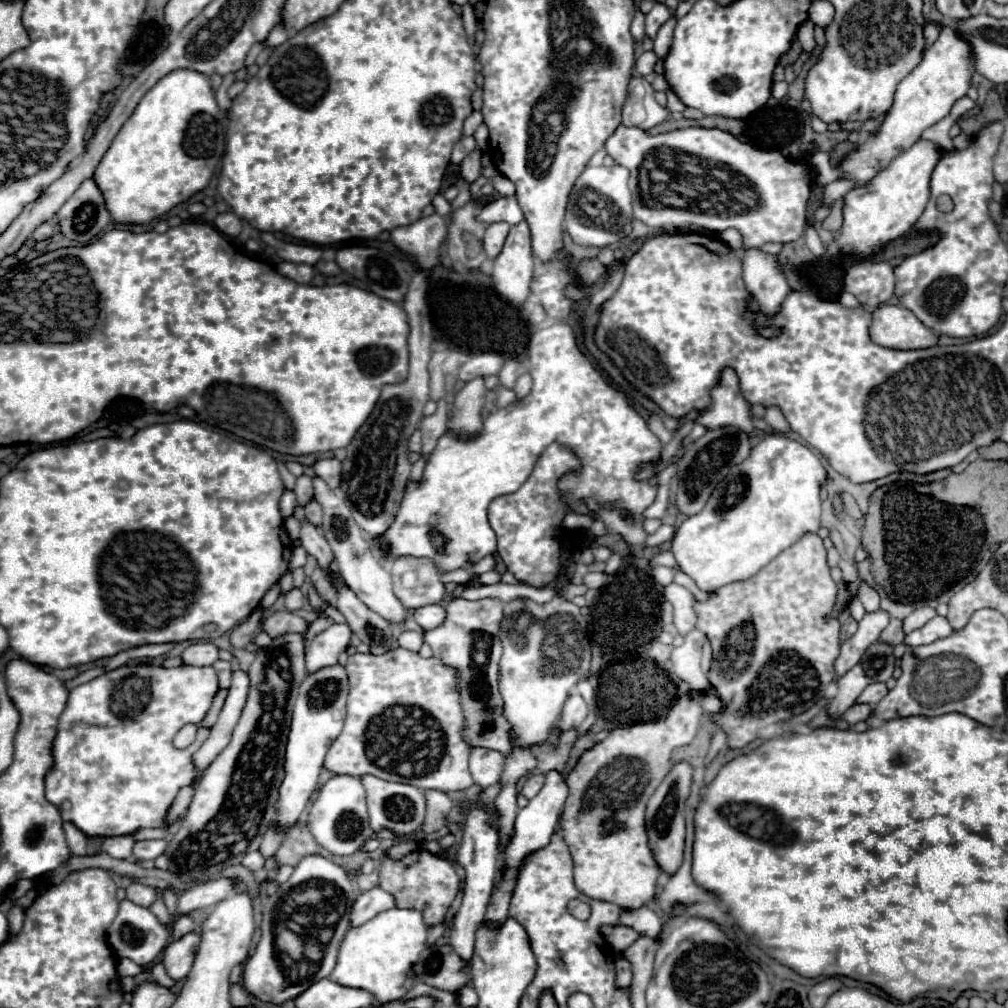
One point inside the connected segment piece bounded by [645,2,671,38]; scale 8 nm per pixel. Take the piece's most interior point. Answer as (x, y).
(659, 15)

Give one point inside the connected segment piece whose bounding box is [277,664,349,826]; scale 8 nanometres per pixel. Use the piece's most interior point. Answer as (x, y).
(319, 712)

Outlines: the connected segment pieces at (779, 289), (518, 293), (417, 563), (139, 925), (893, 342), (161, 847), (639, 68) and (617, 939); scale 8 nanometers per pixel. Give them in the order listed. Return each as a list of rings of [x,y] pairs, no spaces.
[[[751,248],[743,256],[743,282],[757,304],[757,312],[775,316],[789,294],[787,280],[775,256]]]
[[[527,222],[511,228],[501,254],[493,260],[491,280],[495,290],[515,306],[523,306],[529,296],[535,256]]]
[[[399,556],[391,568],[393,592],[405,608],[421,608],[439,604],[445,596],[445,584],[439,580],[439,570],[429,558]]]
[[[123,900],[119,904],[119,912],[117,912],[117,916],[115,916],[115,920],[113,920],[113,924],[111,924],[109,932],[107,932],[107,942],[111,944],[111,948],[115,950],[115,954],[119,958],[129,958],[129,960],[137,962],[139,966],[147,966],[167,946],[167,942],[169,942],[169,926],[161,924],[157,920],[157,916],[149,908],[137,906],[131,900]]]
[[[883,304],[873,312],[871,340],[895,350],[921,350],[937,344],[937,334],[927,328],[911,310]]]
[[[147,840],[137,842],[133,848],[133,860],[155,860],[157,856],[165,854],[167,842],[165,840]]]
[[[641,52],[639,58],[637,58],[637,62],[635,62],[635,72],[641,74],[641,76],[647,76],[647,74],[653,72],[655,62],[657,62],[655,52]]]
[[[615,926],[613,930],[611,930],[611,946],[613,946],[613,950],[615,952],[623,952],[623,950],[627,950],[637,938],[639,938],[641,934],[639,932],[635,932],[631,926]]]

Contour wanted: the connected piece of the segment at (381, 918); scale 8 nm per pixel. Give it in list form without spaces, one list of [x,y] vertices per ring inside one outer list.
[[[391,908],[361,926],[349,928],[339,948],[337,966],[329,978],[341,986],[371,990],[381,1002],[399,1000],[411,988],[411,966],[417,962],[425,943],[430,947],[427,941],[429,927],[432,926],[423,922],[423,916],[417,910]]]

